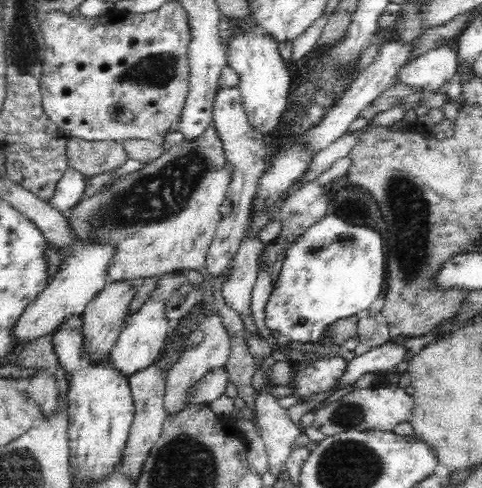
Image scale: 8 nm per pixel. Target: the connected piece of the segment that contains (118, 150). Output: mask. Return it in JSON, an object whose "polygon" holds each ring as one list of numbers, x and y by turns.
{"polygon":[[69,138,66,145,68,167,85,175,87,179,120,167,126,157,127,153,121,141,87,142]]}

